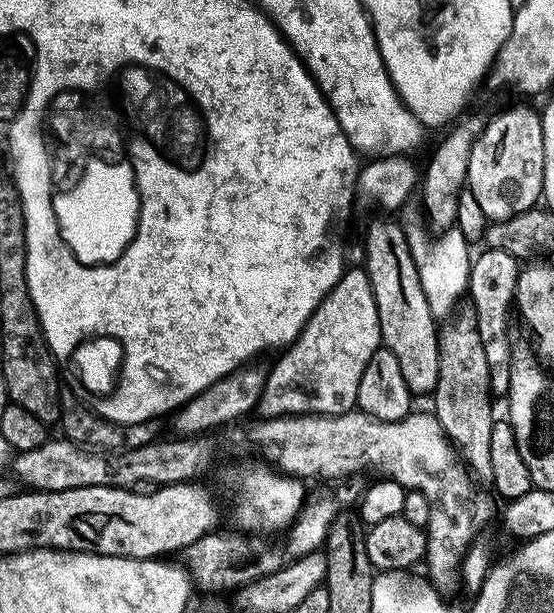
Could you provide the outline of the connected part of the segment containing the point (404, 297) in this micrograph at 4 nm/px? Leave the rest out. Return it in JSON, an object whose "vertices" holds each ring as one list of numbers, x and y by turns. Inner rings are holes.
{"vertices":[[373,221,365,229,365,262,363,268,371,279,371,291,375,295,375,303,379,311,379,327,384,348,390,349,399,359,399,371,403,371,403,379,407,383,410,394,432,394,439,379,439,355,441,343,439,326,427,303,427,295,420,285,420,275,413,257,411,241,405,238,401,225,397,221]]}

